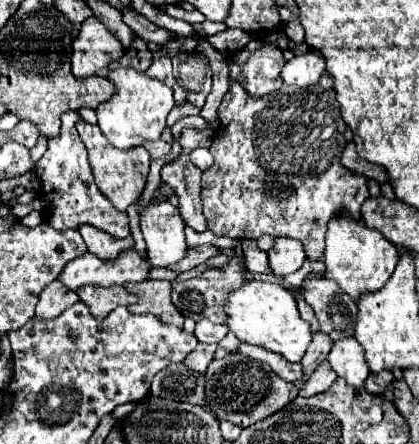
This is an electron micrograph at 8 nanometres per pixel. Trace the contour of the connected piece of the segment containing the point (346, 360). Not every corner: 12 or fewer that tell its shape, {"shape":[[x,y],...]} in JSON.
{"shape":[[355,337],[333,343],[327,361],[351,387],[369,375]]}

